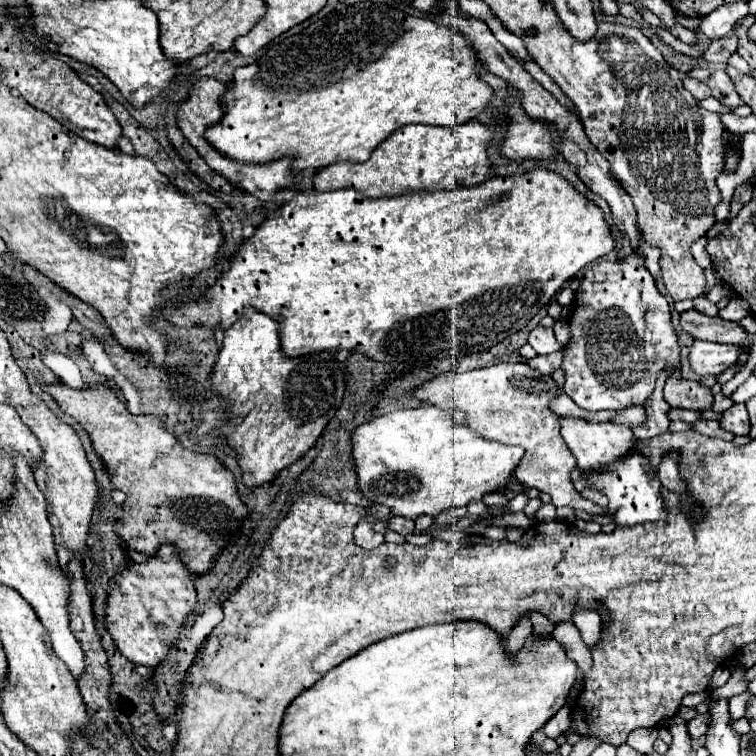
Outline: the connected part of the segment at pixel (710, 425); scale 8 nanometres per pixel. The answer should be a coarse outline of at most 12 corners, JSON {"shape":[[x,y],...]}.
{"shape":[[699,419],[691,425],[701,435],[733,441],[725,429],[717,421]]}

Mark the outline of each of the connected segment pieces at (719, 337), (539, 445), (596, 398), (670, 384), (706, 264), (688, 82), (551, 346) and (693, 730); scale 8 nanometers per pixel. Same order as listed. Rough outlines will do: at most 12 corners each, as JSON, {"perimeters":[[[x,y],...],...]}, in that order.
{"perimeters":[[[695,309],[679,315],[693,339],[749,345],[735,321],[707,317]],[[527,363],[449,371],[411,391],[525,455],[511,479],[599,513],[569,481],[577,465],[559,389]],[[637,251],[585,269],[563,391],[645,405],[679,375],[667,299]],[[669,377],[665,401],[681,409],[709,409],[711,389]],[[702,237],[691,246],[692,255],[702,269],[711,268]],[[691,77],[683,79],[685,89],[695,99],[711,97],[711,89]],[[535,327],[529,345],[537,355],[555,353],[561,345],[551,327]],[[707,715],[687,723],[689,737],[699,739],[707,731]]]}

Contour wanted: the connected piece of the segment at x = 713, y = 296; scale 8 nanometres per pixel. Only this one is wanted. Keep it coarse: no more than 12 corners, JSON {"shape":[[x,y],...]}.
{"shape":[[723,283],[711,289],[707,299],[717,303],[723,297],[731,299],[735,293]]}

